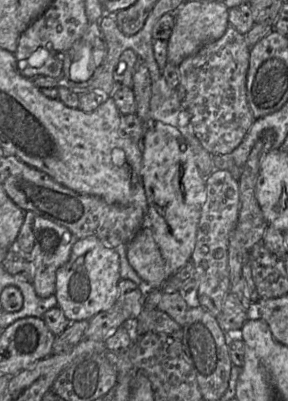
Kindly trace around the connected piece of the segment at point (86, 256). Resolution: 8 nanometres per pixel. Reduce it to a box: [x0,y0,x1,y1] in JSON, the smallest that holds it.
[56,237,120,322]

